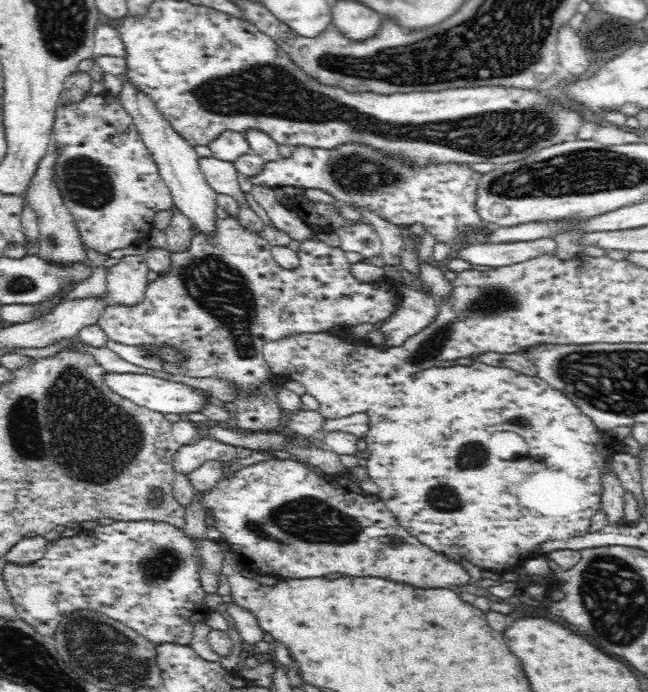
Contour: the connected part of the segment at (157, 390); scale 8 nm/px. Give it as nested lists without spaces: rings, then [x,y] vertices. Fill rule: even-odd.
[[[138,371],[136,374],[134,373],[116,373],[116,372],[109,372],[106,373],[104,378],[106,386],[118,396],[125,398],[126,400],[130,400],[137,404],[138,406],[143,406],[148,410],[162,413],[164,414],[187,414],[188,412],[199,412],[202,405],[205,405],[206,399],[204,396],[208,395],[207,392],[203,392],[203,390],[196,390],[191,386],[186,384],[182,384],[176,381],[170,381],[162,376],[157,376],[155,373],[149,372],[141,372]]]

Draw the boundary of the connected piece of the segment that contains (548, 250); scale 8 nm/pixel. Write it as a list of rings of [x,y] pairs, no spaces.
[[[540,238],[532,242],[512,244],[480,244],[472,242],[461,248],[458,258],[469,260],[474,265],[490,266],[495,269],[521,264],[542,254],[554,254],[558,250],[552,238]]]

